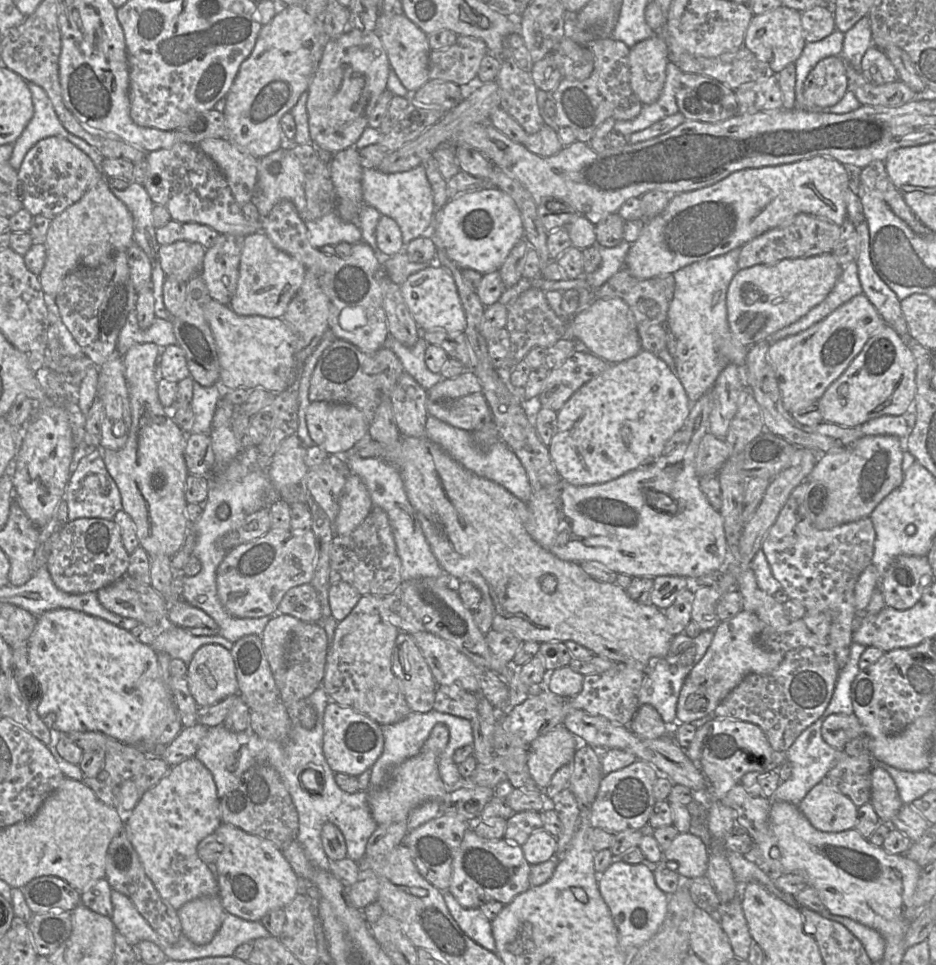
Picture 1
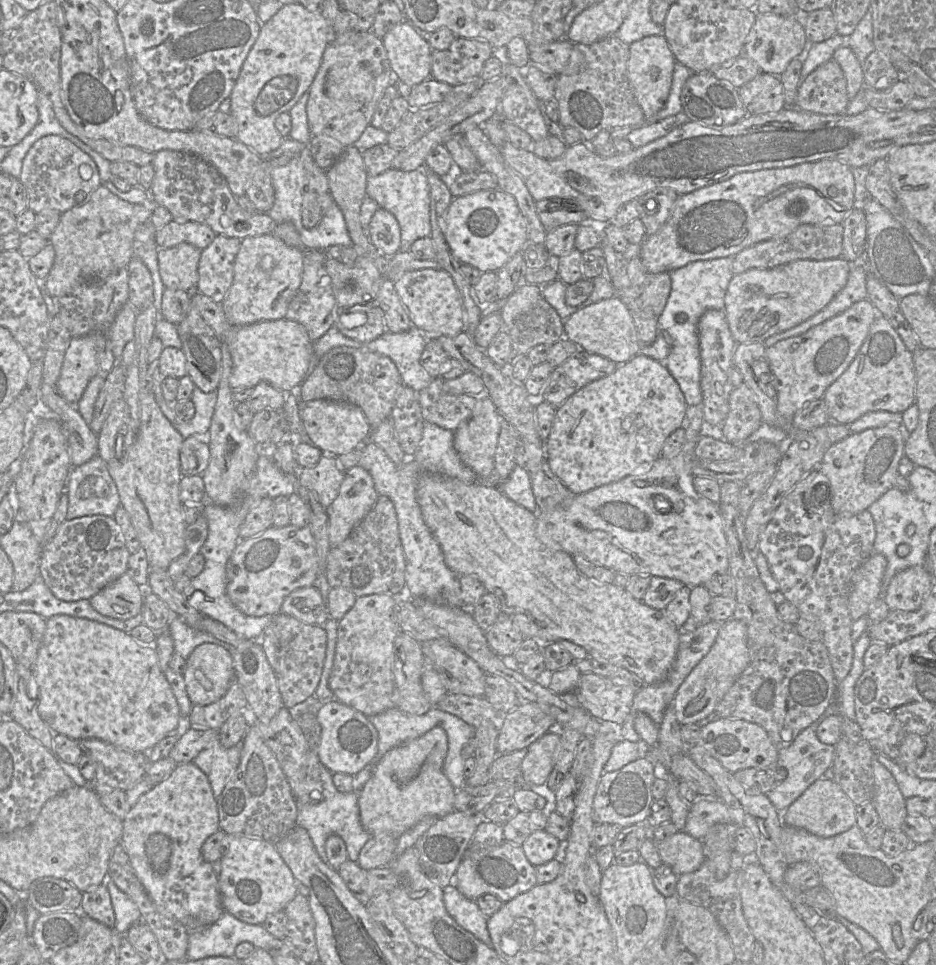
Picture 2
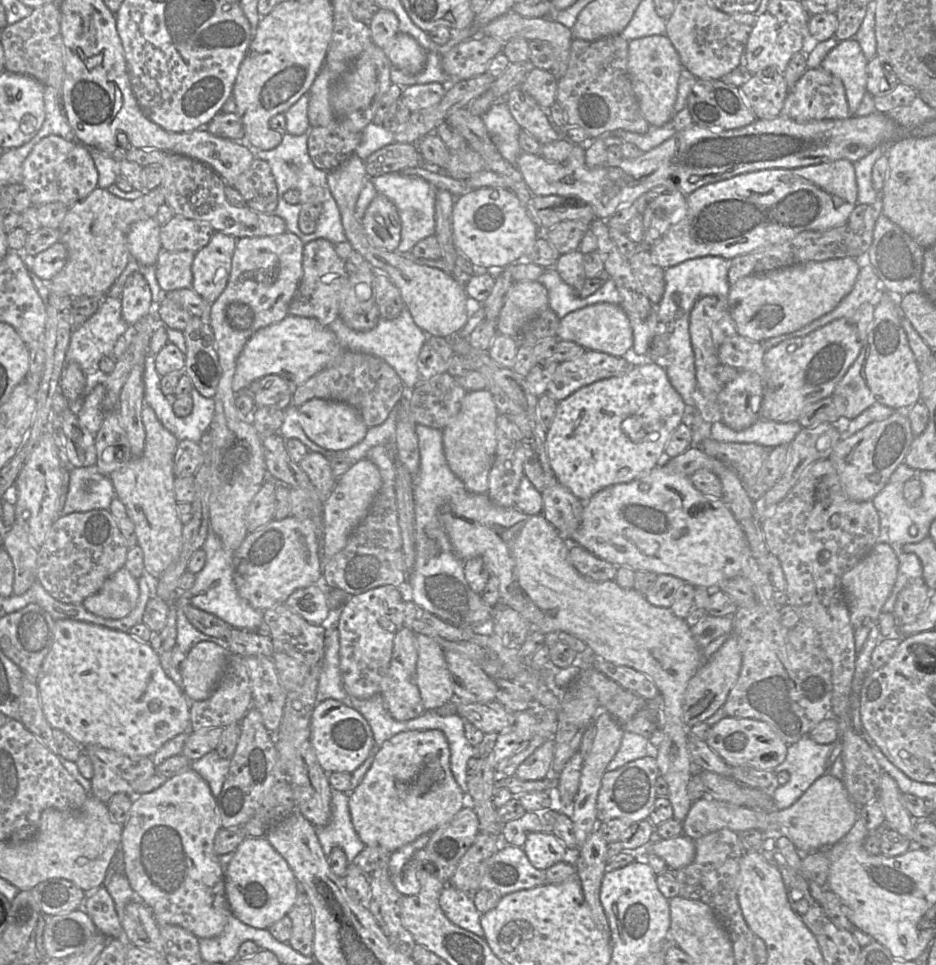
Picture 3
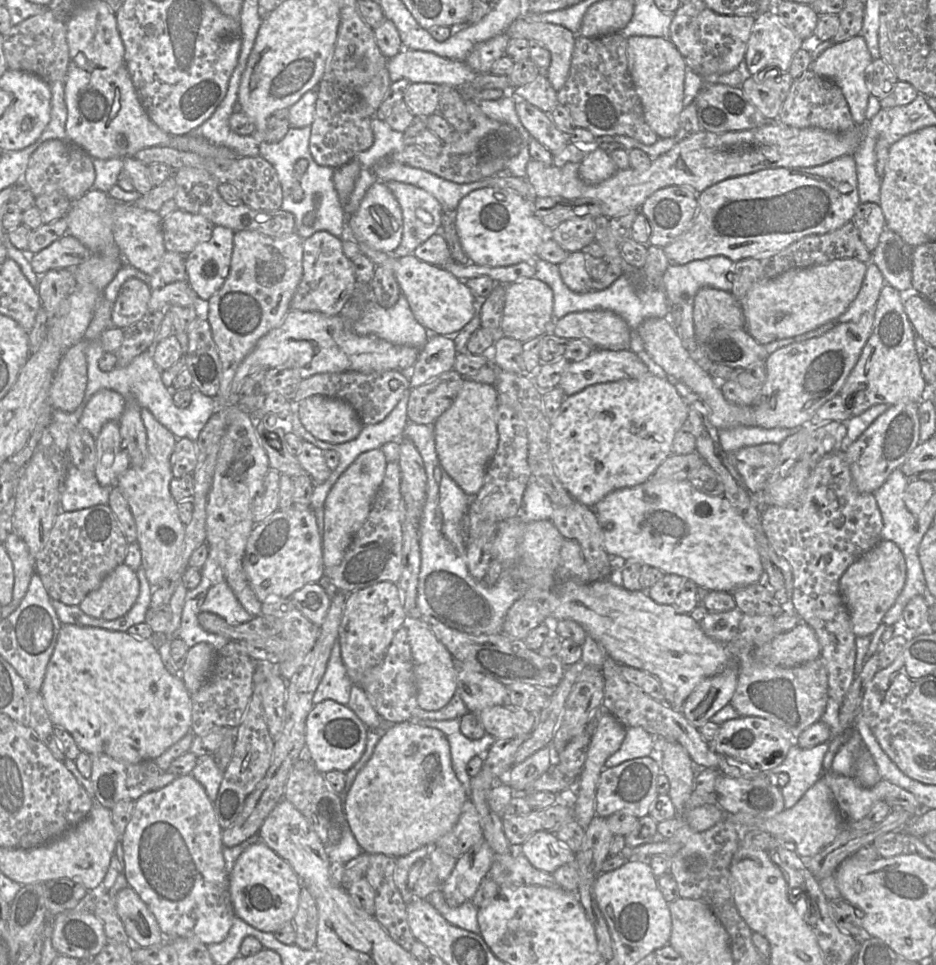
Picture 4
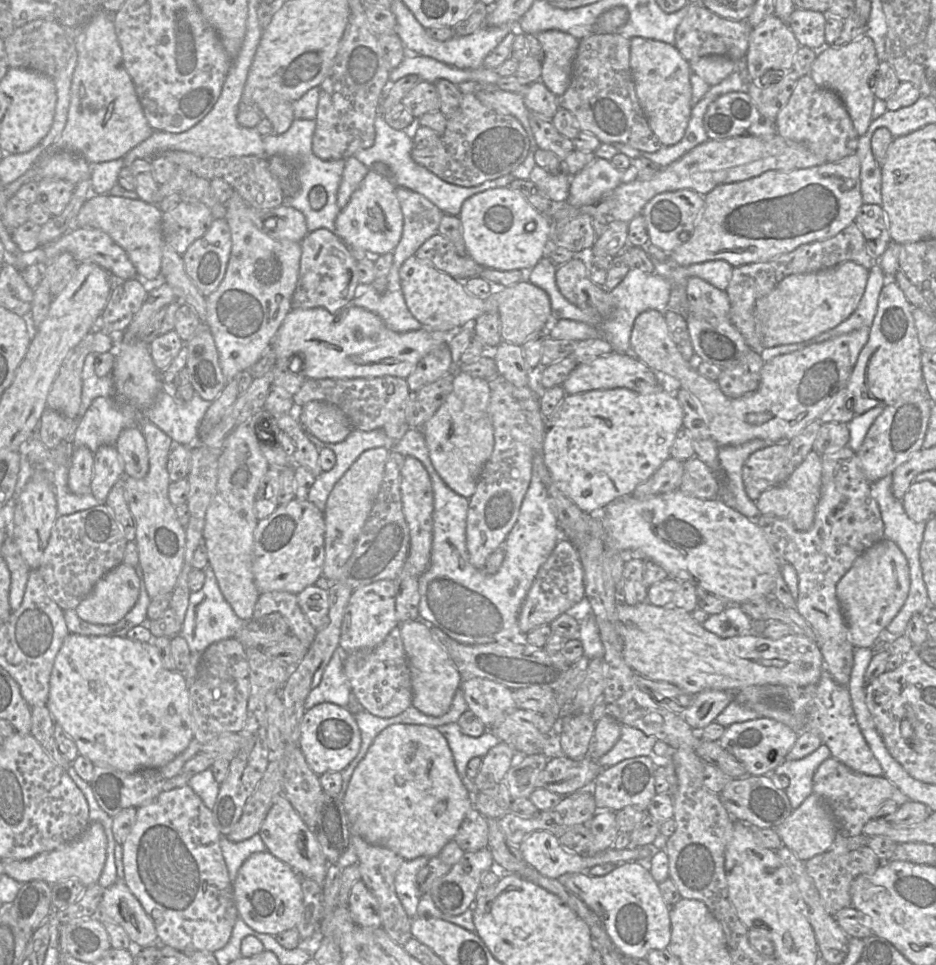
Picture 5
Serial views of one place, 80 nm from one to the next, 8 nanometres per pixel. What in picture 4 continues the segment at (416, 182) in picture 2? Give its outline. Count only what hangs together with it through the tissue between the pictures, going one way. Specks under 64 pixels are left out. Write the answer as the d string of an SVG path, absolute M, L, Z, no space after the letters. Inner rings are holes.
M397 181L385 182L397 199L403 217L403 233L394 251L398 257L414 250L442 229L444 211L438 200L425 190Z

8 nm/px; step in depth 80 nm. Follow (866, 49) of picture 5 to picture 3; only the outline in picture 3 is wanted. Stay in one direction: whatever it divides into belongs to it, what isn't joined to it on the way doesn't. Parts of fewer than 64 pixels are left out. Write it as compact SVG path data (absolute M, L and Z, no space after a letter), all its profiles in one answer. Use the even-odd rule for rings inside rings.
M851 38L840 41L820 65L843 82L850 116L856 113L867 93L867 63L859 43Z

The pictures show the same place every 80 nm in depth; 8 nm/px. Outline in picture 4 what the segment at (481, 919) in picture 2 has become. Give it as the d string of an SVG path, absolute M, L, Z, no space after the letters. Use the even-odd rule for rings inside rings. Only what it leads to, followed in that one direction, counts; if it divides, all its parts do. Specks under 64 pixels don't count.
M441 890L432 892L426 900L443 916L450 924L480 935L477 922L478 908L472 901L466 901L458 907L450 907L446 903Z

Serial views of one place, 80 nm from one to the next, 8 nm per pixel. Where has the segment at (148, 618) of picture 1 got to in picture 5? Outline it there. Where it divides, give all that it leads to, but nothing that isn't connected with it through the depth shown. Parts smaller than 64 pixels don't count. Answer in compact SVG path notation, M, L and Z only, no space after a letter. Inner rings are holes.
M121 563L105 574L92 592L76 607L80 619L92 624L119 622L134 606L140 594L140 581L130 565Z

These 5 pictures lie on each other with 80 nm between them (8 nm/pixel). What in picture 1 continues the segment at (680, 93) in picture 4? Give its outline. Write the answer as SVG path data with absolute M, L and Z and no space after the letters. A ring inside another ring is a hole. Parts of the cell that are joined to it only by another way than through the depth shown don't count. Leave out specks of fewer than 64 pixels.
M659 35L638 42L630 48L630 85L643 105L659 98L666 80L668 48Z

